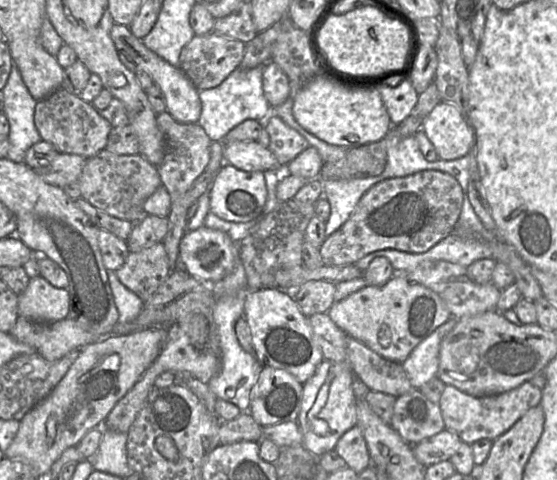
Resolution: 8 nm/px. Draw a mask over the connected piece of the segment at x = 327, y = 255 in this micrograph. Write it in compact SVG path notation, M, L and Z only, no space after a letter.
M438 170L381 181L361 197L349 219L326 237L319 247L322 263L334 267L352 265L372 252L385 249L424 253L454 230L462 203L458 181Z

